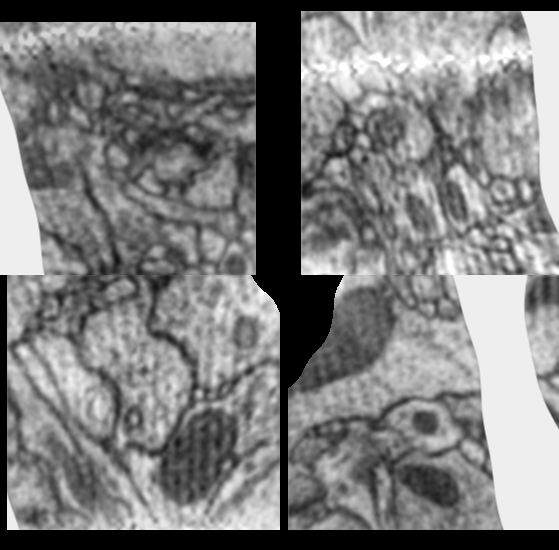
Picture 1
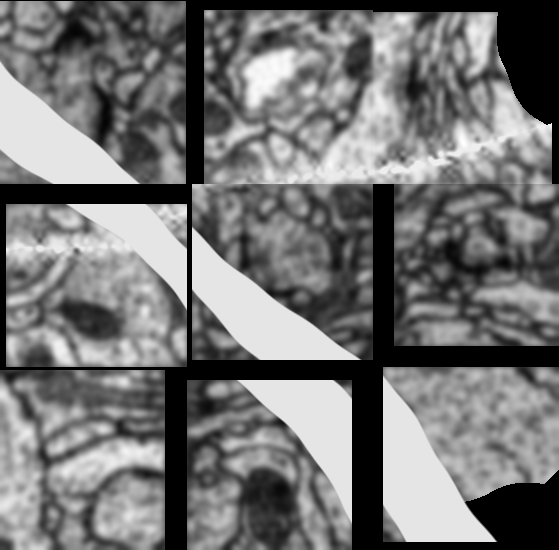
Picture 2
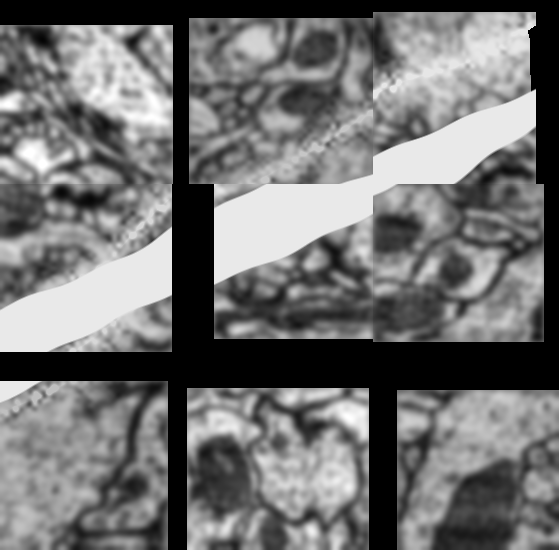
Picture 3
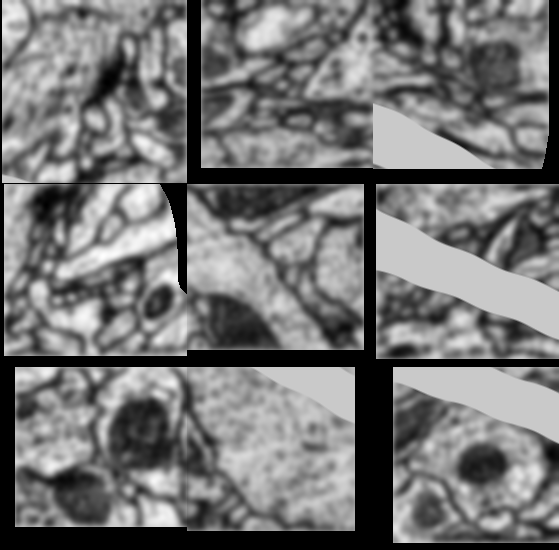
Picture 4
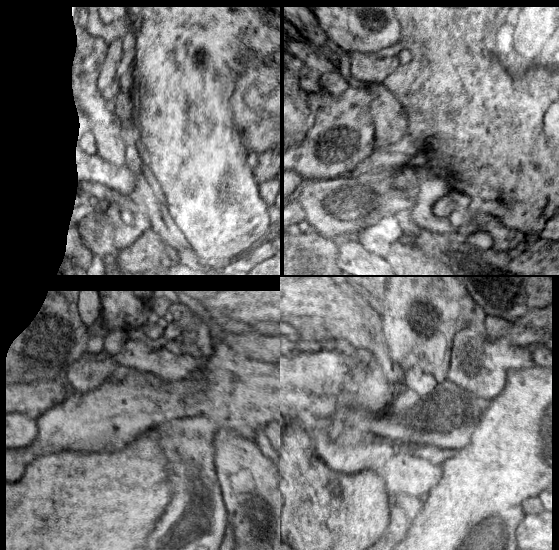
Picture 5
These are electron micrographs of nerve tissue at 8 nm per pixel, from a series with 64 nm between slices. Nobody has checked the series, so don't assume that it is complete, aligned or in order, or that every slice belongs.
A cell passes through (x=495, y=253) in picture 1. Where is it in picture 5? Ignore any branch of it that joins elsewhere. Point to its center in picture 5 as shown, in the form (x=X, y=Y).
(x=272, y=163)

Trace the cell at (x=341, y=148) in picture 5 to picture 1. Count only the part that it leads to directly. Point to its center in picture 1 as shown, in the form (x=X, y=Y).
(x=411, y=208)

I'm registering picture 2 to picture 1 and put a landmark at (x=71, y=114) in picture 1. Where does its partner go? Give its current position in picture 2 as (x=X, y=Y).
(x=357, y=275)

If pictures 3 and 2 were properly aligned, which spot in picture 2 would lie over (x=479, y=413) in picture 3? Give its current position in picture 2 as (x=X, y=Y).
(x=1, y=469)

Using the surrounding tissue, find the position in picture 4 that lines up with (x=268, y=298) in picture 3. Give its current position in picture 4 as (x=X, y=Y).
(x=437, y=326)

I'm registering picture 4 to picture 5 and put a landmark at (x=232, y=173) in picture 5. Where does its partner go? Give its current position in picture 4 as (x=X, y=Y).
(x=356, y=42)

